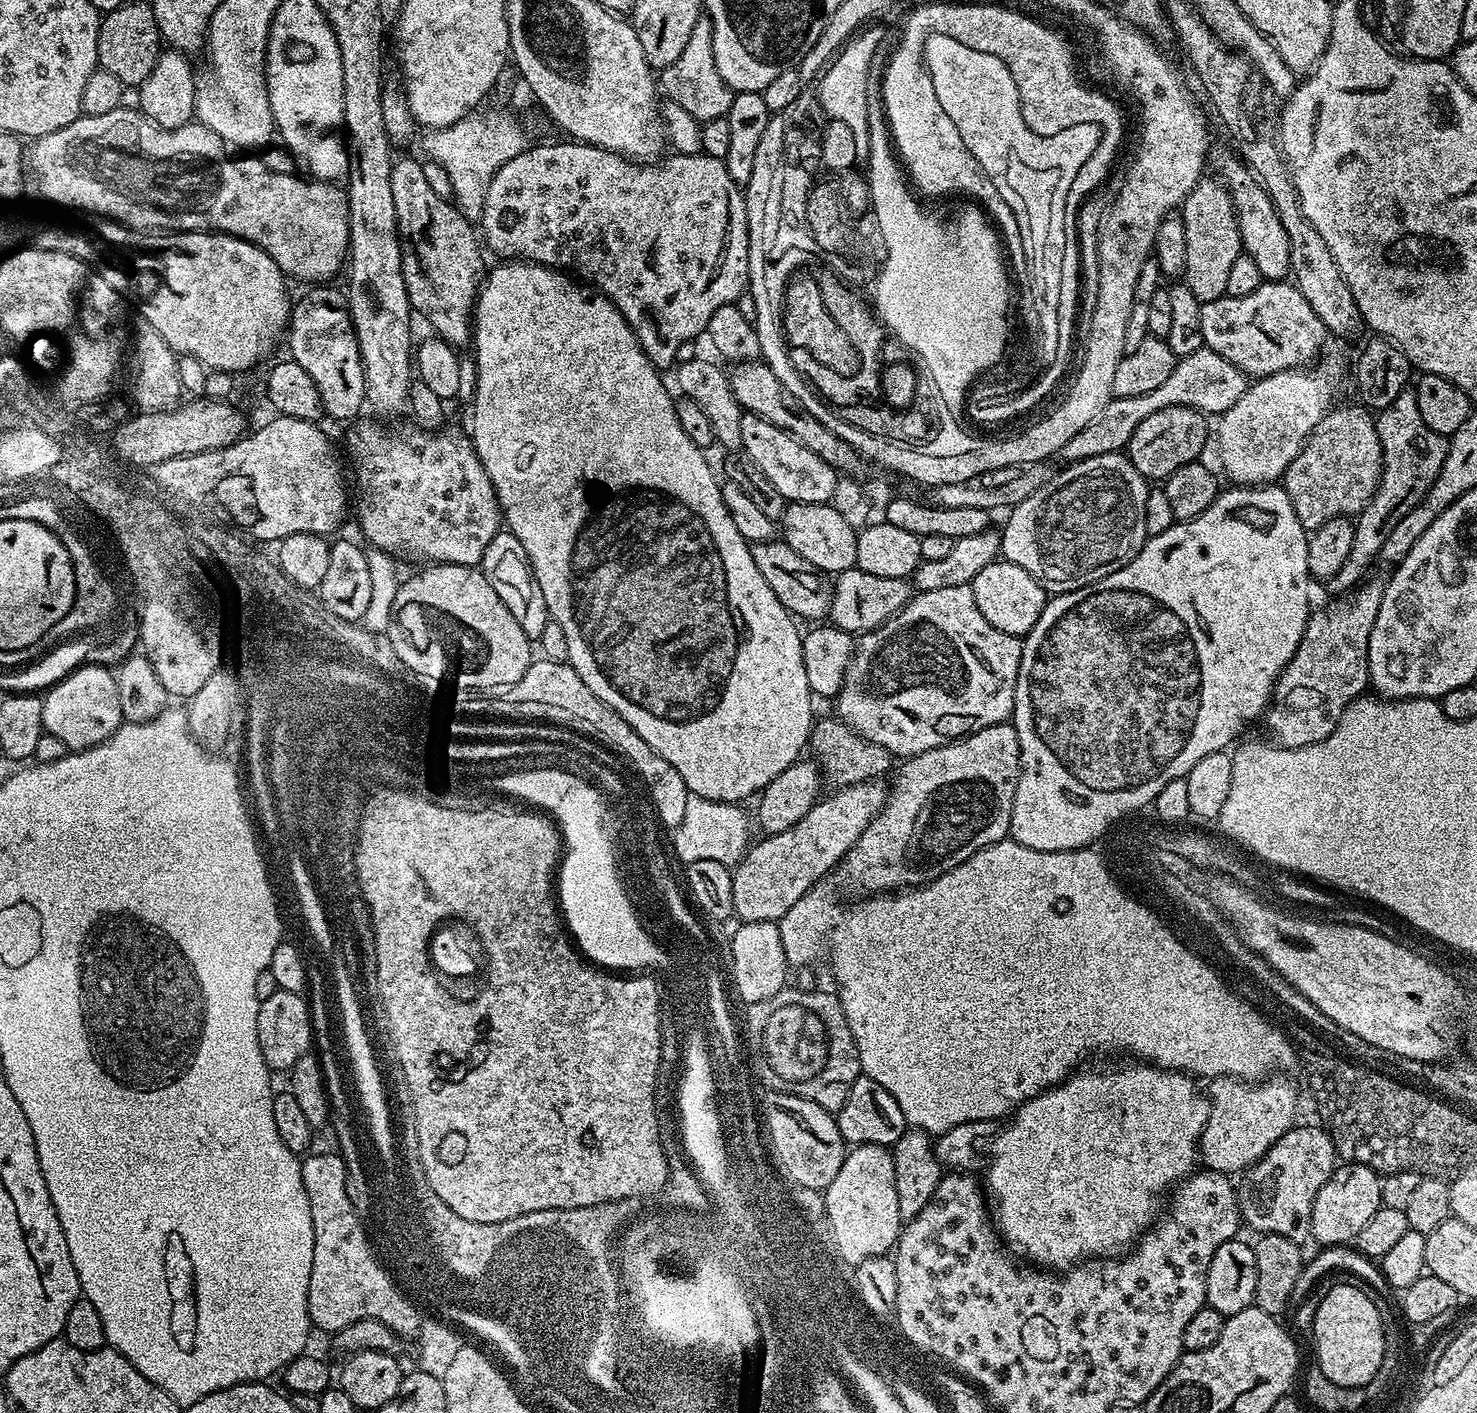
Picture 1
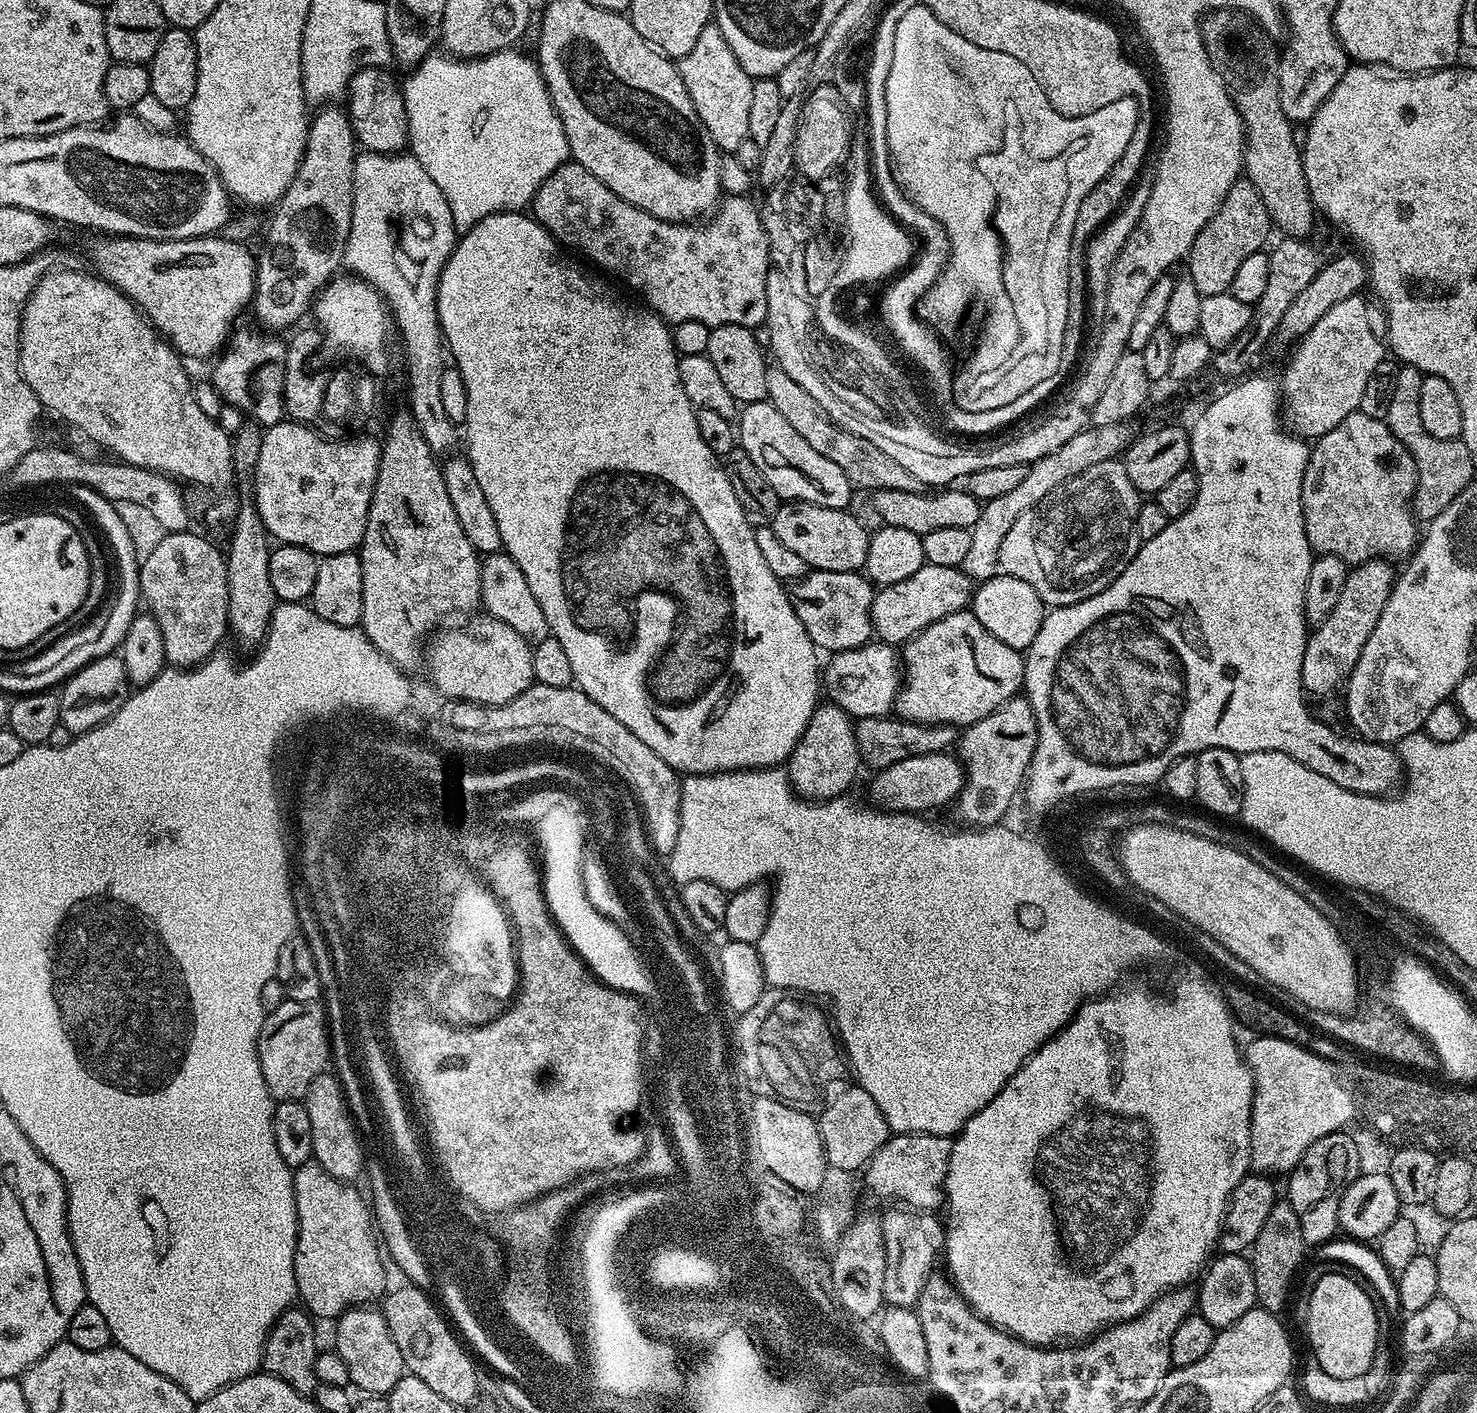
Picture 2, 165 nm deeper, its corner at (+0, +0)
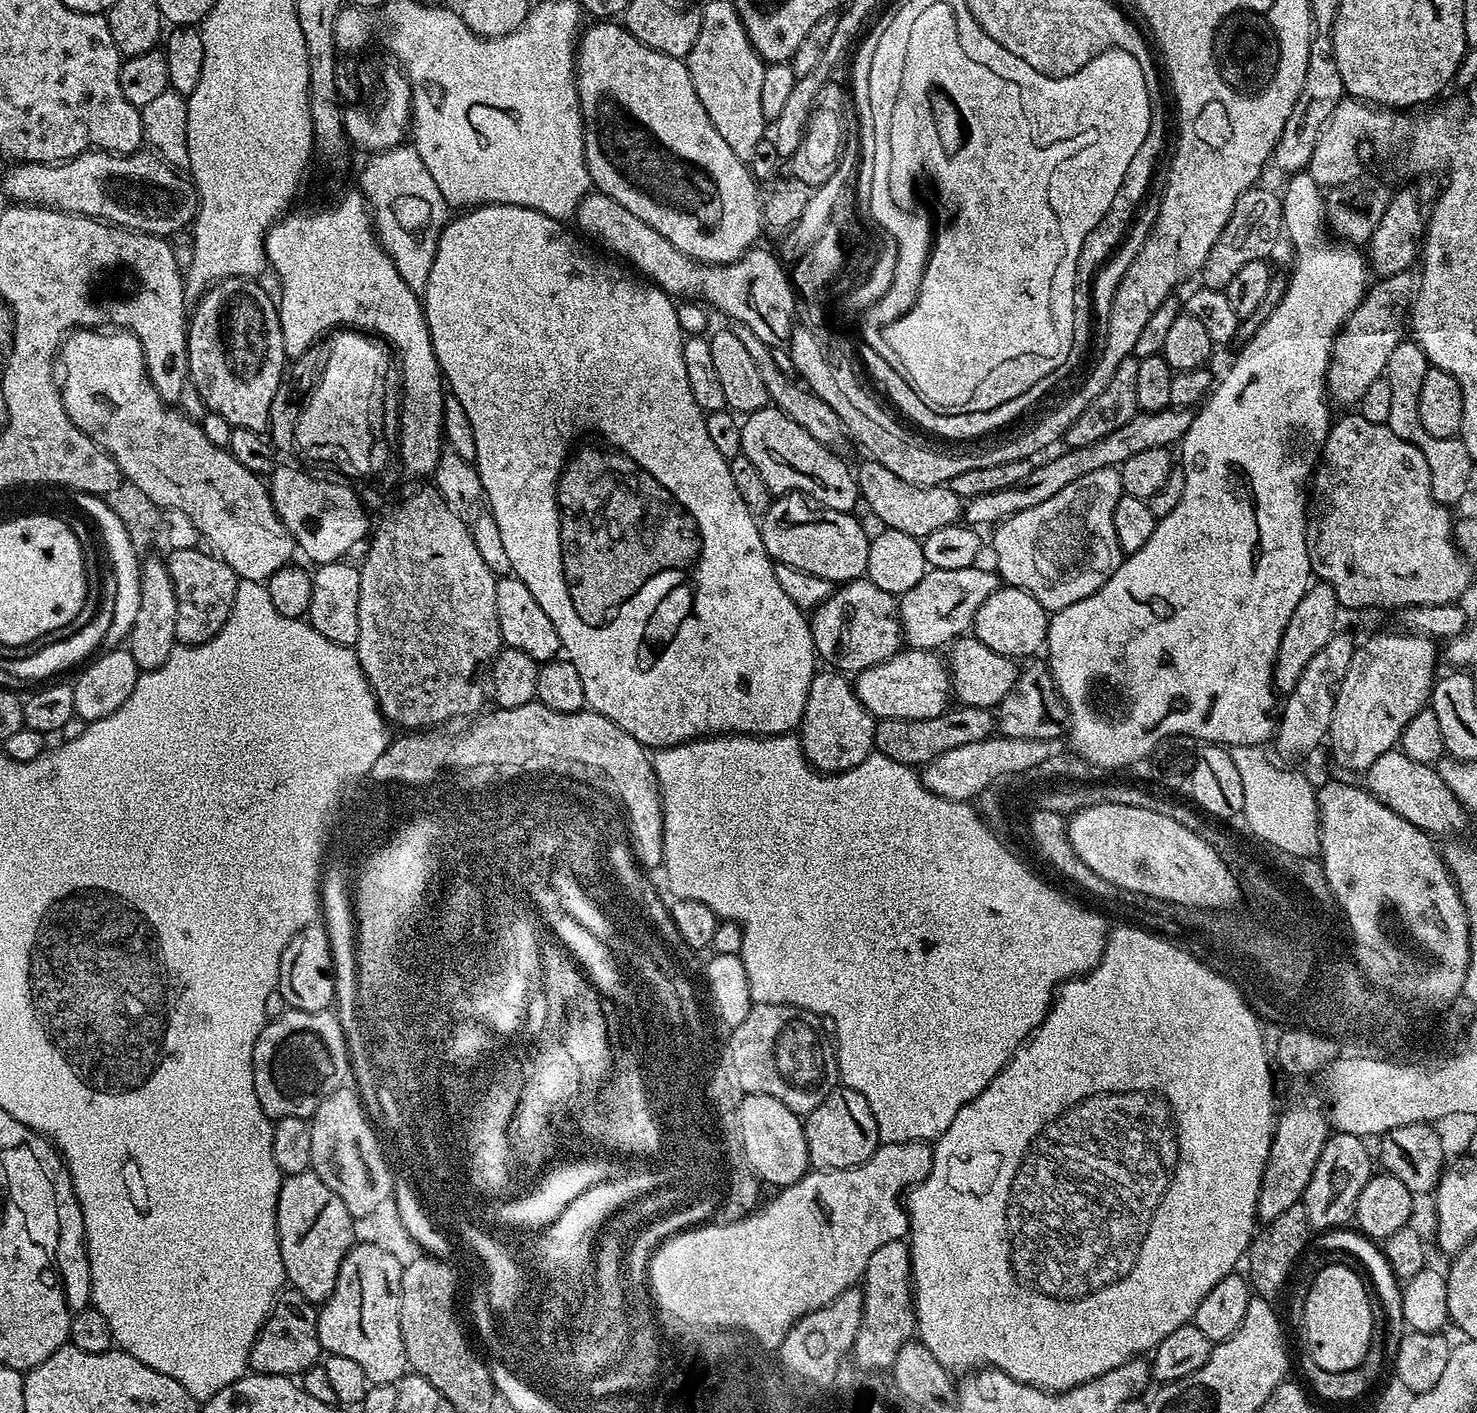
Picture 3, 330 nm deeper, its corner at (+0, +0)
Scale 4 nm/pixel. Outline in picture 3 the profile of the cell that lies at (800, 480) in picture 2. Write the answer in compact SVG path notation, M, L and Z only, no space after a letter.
M769 406L751 413L742 424L743 456L758 466L758 474L776 494L803 494L823 508L852 512L860 500L853 469L847 468L833 449L820 444L798 422L786 418L780 409Z

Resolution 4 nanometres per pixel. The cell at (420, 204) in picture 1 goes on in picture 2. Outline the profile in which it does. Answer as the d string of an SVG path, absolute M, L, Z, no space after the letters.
M387 67L364 68L355 72L348 83L346 93L346 111L348 119L352 121L352 133L356 136L356 143L364 152L383 152L385 154L400 154L409 147L408 143L408 102L401 85L396 85L394 77L388 73Z

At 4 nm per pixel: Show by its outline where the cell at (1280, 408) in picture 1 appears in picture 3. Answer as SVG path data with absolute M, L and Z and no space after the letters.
M1411 271L1377 279L1369 287L1362 303L1348 315L1332 341L1332 357L1328 363L1326 392L1333 401L1336 399L1340 404L1359 405L1368 387L1385 375L1390 350L1405 339L1405 310L1411 309L1417 287L1417 277Z

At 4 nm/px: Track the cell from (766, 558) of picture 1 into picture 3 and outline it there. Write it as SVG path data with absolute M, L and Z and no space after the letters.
M866 578L839 585L832 596L811 613L810 623L817 657L841 674L855 674L886 662L902 648L897 597L878 590Z

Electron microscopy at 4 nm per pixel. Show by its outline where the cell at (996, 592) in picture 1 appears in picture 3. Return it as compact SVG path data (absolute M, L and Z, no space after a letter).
M1001 586L994 594L990 594L990 598L986 598L986 602L982 602L982 606L978 606L978 614L972 619L971 631L998 654L1013 658L1032 658L1039 653L1036 652L1039 648L1041 651L1045 647L1049 619L1048 609L1043 608L1029 592Z

